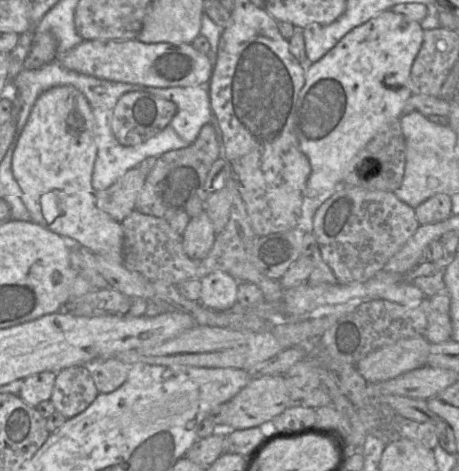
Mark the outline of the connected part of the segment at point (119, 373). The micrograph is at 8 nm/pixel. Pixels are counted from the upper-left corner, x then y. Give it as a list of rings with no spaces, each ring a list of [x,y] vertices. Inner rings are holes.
[[[115,358],[77,366],[90,366],[91,375],[99,393],[110,393],[118,389],[127,379],[130,369],[130,365]]]

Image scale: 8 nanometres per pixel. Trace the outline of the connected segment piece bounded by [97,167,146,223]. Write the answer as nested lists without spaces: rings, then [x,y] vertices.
[[[138,167],[130,169],[109,188],[97,192],[97,206],[122,223],[136,210],[136,202],[145,180],[145,175]]]

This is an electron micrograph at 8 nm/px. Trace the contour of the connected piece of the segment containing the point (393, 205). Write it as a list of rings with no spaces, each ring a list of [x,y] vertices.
[[[340,185],[336,193],[316,211],[313,226],[313,235],[318,243],[318,249],[311,257],[314,269],[307,283],[317,286],[345,285],[369,280],[382,270],[421,225],[415,209],[401,201],[394,192]]]

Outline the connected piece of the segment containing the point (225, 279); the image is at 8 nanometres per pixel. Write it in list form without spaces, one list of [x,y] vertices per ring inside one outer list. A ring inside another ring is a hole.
[[[216,271],[204,276],[201,281],[199,302],[213,311],[230,311],[237,302],[240,282],[226,272]]]

